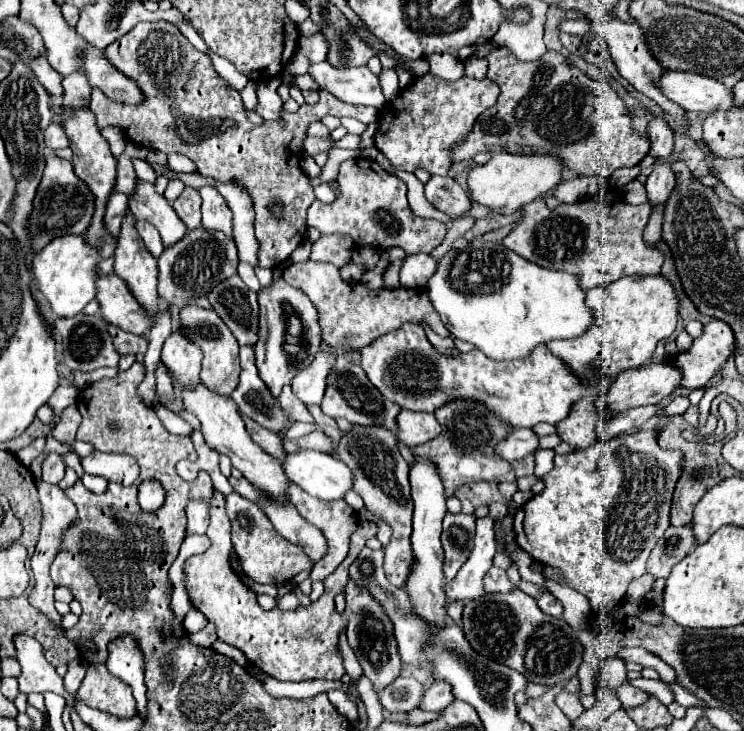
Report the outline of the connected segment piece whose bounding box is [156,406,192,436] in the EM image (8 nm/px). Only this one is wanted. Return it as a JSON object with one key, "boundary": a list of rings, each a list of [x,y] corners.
{"boundary":[[[158,406],[156,412],[170,434],[176,434],[176,436],[190,436],[192,434],[192,426],[188,422],[184,422],[180,416],[176,416],[174,412],[166,410],[164,406]]]}

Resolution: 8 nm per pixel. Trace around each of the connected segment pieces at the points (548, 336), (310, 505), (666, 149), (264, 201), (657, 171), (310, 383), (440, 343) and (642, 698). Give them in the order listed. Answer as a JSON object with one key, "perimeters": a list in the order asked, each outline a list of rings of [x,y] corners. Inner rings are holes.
{"perimeters":[[[[472,240],[464,250],[450,250],[438,260],[438,268],[428,280],[426,290],[430,304],[440,314],[450,336],[474,344],[492,360],[524,358],[534,346],[556,338],[578,336],[592,324],[592,312],[584,304],[586,292],[580,290],[576,276],[544,270],[518,254],[512,254],[512,250],[504,250],[502,242]]],[[[288,486],[288,496],[290,496],[290,502],[296,506],[298,514],[302,518],[306,518],[308,522],[312,522],[316,528],[322,530],[322,534],[326,536],[328,540],[328,554],[312,568],[310,572],[310,578],[312,580],[324,580],[328,574],[332,574],[340,562],[346,558],[348,554],[348,546],[350,546],[350,536],[354,534],[354,530],[358,528],[358,512],[354,512],[346,502],[342,500],[330,500],[330,502],[324,502],[324,500],[318,500],[318,498],[312,498],[308,496],[304,490],[300,490],[300,486]]],[[[654,118],[648,126],[648,138],[652,142],[650,156],[668,158],[674,152],[674,132],[664,118]]],[[[140,22],[126,36],[106,46],[104,56],[118,72],[138,84],[144,100],[136,106],[114,104],[102,94],[102,90],[94,88],[90,110],[96,116],[98,128],[118,126],[136,144],[166,154],[178,152],[188,156],[202,176],[212,176],[216,180],[232,178],[246,186],[254,198],[254,230],[260,244],[258,264],[262,268],[284,264],[302,238],[306,238],[306,208],[316,200],[310,178],[300,168],[308,126],[326,114],[352,116],[370,124],[376,120],[378,112],[376,108],[346,104],[326,90],[320,90],[318,104],[302,104],[298,112],[282,110],[278,120],[256,126],[244,114],[240,92],[222,80],[208,54],[198,52],[170,22]],[[274,200],[284,204],[282,220],[274,220],[268,210],[268,204]]],[[[654,162],[654,172],[650,174],[648,182],[646,182],[646,194],[648,194],[648,202],[650,206],[658,206],[658,204],[666,204],[670,192],[676,186],[676,178],[672,174],[672,168],[668,162]]],[[[320,350],[314,362],[292,380],[292,392],[304,404],[320,404],[324,396],[324,382],[330,374],[336,355],[326,350]]],[[[426,328],[426,336],[436,346],[436,350],[440,350],[440,354],[444,354],[444,356],[456,356],[458,354],[452,338],[442,338],[442,336],[438,336],[436,332],[432,332],[428,328]]],[[[624,682],[624,686],[620,686],[620,690],[616,690],[616,696],[618,696],[620,702],[622,702],[622,710],[636,708],[636,706],[644,704],[644,702],[650,698],[644,690],[634,688],[634,686],[630,686],[628,682]]]]}

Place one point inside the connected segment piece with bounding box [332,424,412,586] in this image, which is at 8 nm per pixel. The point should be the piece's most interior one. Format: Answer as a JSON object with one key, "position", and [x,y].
{"position":[380,473]}

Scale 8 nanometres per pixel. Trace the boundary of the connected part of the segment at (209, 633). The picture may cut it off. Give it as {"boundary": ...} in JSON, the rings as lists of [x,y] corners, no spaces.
{"boundary":[[[208,622],[205,628],[195,634],[188,634],[189,641],[192,644],[211,648],[217,639],[214,623]]]}

